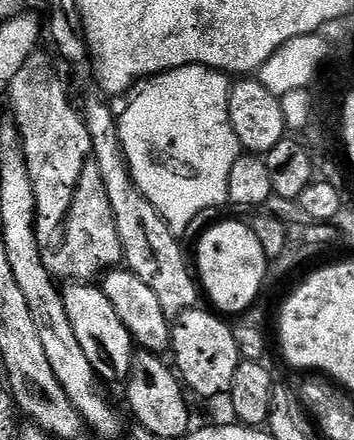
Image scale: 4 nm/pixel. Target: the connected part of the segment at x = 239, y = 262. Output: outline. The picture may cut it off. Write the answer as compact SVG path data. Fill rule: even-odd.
M242 220L223 221L205 230L199 241L197 277L206 300L208 297L220 314L243 313L258 299L263 280L267 277L267 265L269 258L265 251L261 251L257 235L253 235L251 228Z

